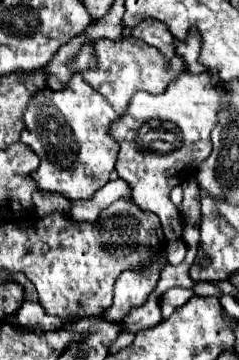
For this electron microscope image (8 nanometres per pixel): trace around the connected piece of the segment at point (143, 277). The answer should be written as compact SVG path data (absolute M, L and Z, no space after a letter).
M165 259L155 261L149 269L143 271L125 271L121 277L115 281L115 297L109 313L105 313L107 321L123 321L125 315L133 307L141 307L149 295L153 293L155 285L159 283L161 269L167 265Z

